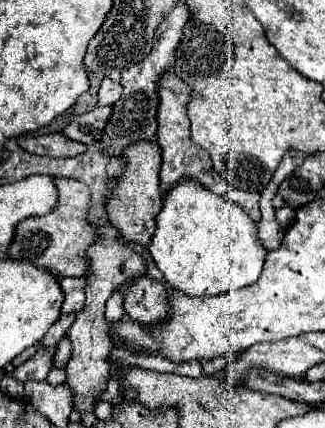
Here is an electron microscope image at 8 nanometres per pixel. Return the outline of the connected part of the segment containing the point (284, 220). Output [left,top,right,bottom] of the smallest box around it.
[275,206,295,229]

